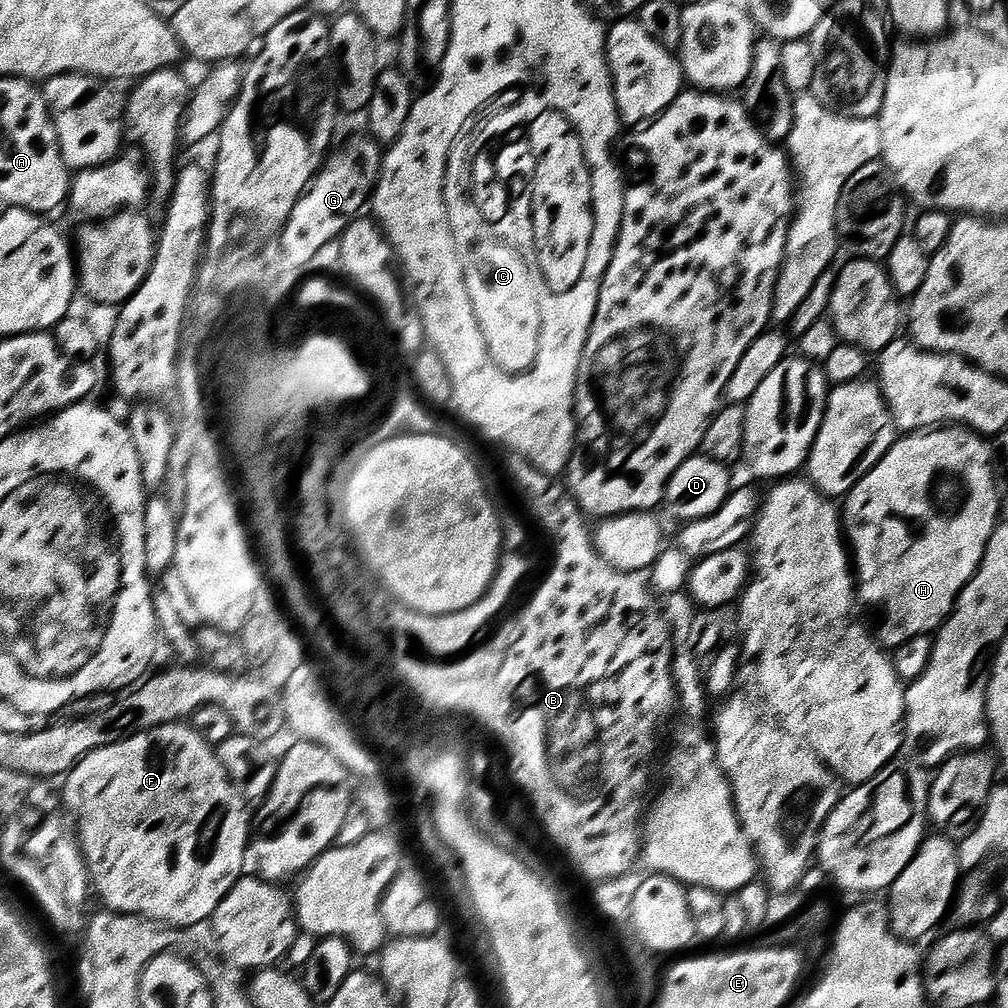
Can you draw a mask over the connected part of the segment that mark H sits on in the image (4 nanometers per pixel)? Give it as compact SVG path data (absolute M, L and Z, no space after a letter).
M941 426L935 430L901 435L894 442L894 446L890 446L890 450L882 458L882 462L878 462L878 466L874 466L874 470L870 470L870 474L866 474L866 478L862 478L862 482L858 482L858 486L854 486L854 490L849 492L846 497L848 509L846 507L843 509L842 518L846 523L846 540L850 545L850 555L854 561L854 575L863 599L865 601L868 599L876 607L877 614L880 615L878 639L885 649L897 650L912 639L919 636L931 637L939 632L942 625L948 620L948 615L956 609L956 600L962 594L962 590L975 578L976 571L984 561L990 538L994 534L997 524L1002 520L1000 488L996 485L998 468L994 463L993 445L991 448L987 443L991 444L981 433L963 426Z

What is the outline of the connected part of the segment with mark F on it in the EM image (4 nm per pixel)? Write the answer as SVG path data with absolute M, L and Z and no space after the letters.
M184 722L164 724L160 728L151 728L129 740L106 746L102 750L94 750L86 758L79 760L63 781L62 799L71 815L74 817L80 846L84 859L88 862L91 883L94 892L100 895L103 907L110 912L121 912L127 916L142 916L146 920L155 920L157 924L171 926L181 930L192 930L195 924L211 921L218 910L222 898L230 894L230 890L245 875L244 859L250 856L250 841L254 836L254 816L248 808L249 801L236 789L236 785L222 766L217 749L206 743L197 734L196 729Z

